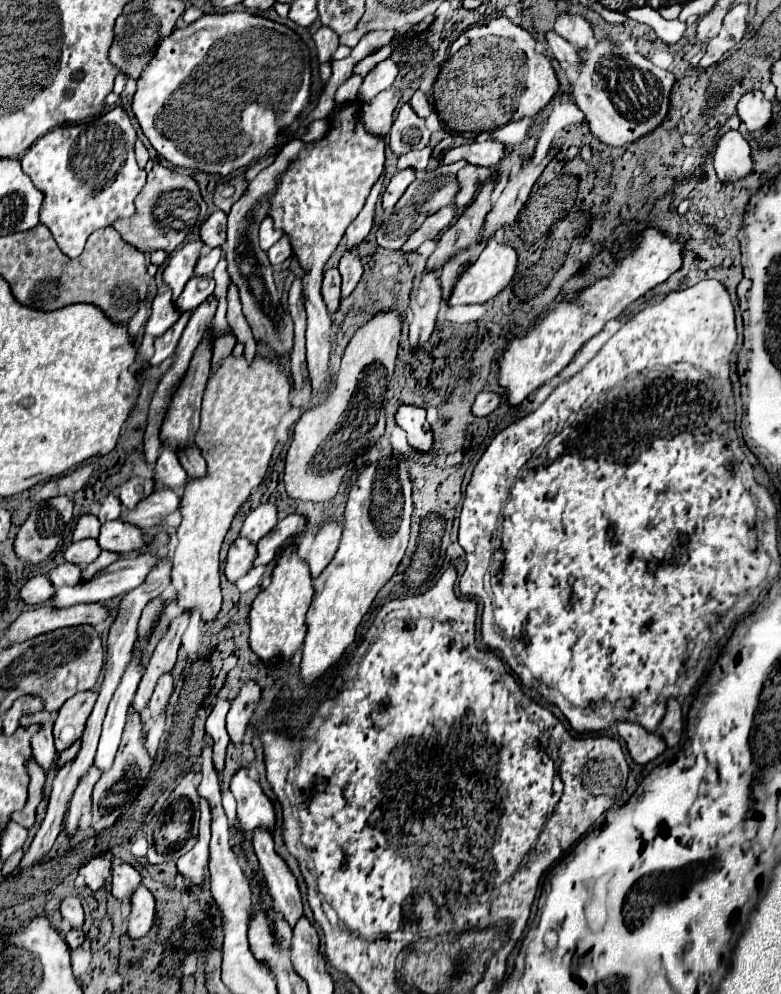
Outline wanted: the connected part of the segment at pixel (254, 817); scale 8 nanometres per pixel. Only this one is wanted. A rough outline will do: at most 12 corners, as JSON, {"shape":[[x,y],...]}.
{"shape":[[248,769],[232,775],[238,829],[274,829],[274,805]]}

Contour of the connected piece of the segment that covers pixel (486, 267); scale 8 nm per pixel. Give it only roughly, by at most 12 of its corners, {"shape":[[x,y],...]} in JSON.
{"shape":[[488,239],[448,305],[484,303],[516,273],[516,251]]}

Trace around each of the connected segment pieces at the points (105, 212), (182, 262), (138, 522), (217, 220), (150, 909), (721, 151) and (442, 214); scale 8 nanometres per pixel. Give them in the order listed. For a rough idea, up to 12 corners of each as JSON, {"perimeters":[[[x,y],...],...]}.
{"perimeters":[[[114,107],[22,157],[40,223],[78,257],[134,213],[146,171]],[[186,243],[170,257],[162,281],[178,299],[204,245]],[[158,487],[138,507],[120,515],[136,527],[160,525],[180,497]],[[214,211],[200,227],[200,241],[226,241],[226,215]],[[146,887],[130,897],[128,935],[144,937],[154,923],[154,897]],[[726,131],[714,149],[720,181],[752,171],[750,145]],[[452,205],[426,217],[400,247],[408,253],[426,239],[436,239],[454,219]]]}

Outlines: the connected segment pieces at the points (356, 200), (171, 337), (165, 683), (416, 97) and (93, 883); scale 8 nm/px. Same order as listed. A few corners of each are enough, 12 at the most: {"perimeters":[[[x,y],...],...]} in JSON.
{"perimeters":[[[358,99],[278,177],[268,217],[304,269],[308,369],[328,383],[324,263],[384,171]],[[190,313],[154,339],[154,355],[148,361],[150,367],[158,367],[174,353]],[[160,675],[148,701],[152,719],[168,705],[174,689],[172,675]],[[416,91],[410,107],[418,117],[430,115],[430,105],[424,91]],[[110,853],[92,857],[78,873],[92,891],[104,887],[112,871]]]}

